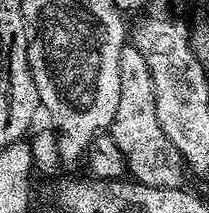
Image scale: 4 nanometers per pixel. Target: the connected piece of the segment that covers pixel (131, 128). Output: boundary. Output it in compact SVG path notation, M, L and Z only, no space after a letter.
M134 44L121 48L121 104L109 133L118 141L127 162L127 174L134 181L165 189L177 189L184 185L185 163L177 148L169 144L169 136L161 130L161 120L157 120L153 76L149 72L149 64L145 64L145 56L141 56Z

